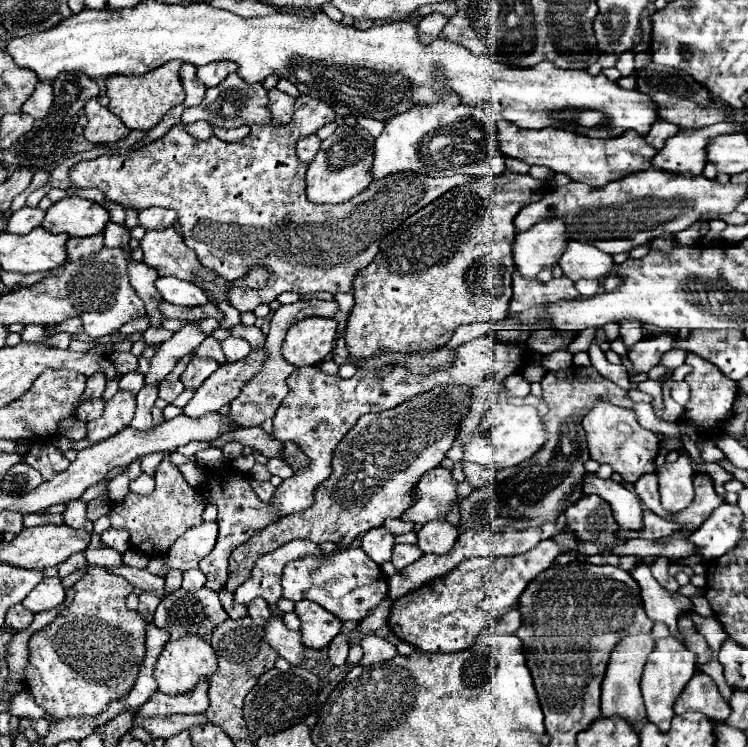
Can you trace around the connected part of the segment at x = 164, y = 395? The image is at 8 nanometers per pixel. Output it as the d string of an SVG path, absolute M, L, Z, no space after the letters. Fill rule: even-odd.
M184 356L160 384L160 398L168 404L172 404L178 398L178 394L182 394L182 390L184 390L184 384L180 382L180 376L186 368L186 360L188 360L188 356Z

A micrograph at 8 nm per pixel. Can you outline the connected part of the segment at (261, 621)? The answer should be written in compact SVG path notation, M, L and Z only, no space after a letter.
M252 600L252 604L246 606L248 608L248 616L252 618L254 624L258 626L264 626L270 618L270 608L266 604L266 600Z

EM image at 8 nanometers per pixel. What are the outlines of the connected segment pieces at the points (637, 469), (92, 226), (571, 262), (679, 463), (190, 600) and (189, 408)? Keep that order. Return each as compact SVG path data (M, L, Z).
M596 402L596 406L582 420L582 426L588 438L590 458L612 466L612 470L620 474L626 484L636 484L640 476L656 470L654 460L660 452L660 438L652 430L646 430L638 424L634 410L612 406L610 402Z
M78 196L62 198L60 202L54 202L42 220L42 228L60 234L66 232L70 236L94 236L100 234L110 220L110 214L104 206L84 200Z
M572 240L560 258L560 266L564 276L568 276L574 282L578 282L580 278L602 280L612 272L614 260L610 254L600 252L596 246L588 242Z
M680 456L674 464L664 462L658 470L658 484L660 484L660 500L666 512L676 514L684 510L694 500L692 476L694 468L688 456Z
M180 588L180 590L176 590L174 594L170 594L162 600L156 608L156 614L154 614L154 624L160 626L160 628L166 628L170 632L172 640L184 636L186 632L188 634L198 634L202 638L210 638L214 626L222 624L224 620L228 620L228 614L224 612L224 608L220 604L218 594L214 590L208 590L208 588L194 590L194 592L188 592L188 590Z
M266 350L250 352L248 358L232 364L222 364L194 394L194 398L184 406L186 416L204 416L208 412L218 412L224 404L230 404L242 390L242 386L262 370Z

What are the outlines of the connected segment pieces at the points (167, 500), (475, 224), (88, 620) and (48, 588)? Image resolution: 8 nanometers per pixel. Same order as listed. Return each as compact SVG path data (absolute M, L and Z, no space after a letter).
M166 454L154 474L156 490L150 496L128 494L124 502L116 502L110 510L110 522L114 528L126 528L132 538L132 546L144 554L162 556L188 528L198 526L202 522L204 506L194 498L194 488L184 480L182 472L176 464L172 464L170 456Z
M506 172L500 178L480 178L474 184L468 182L464 186L456 186L450 192L446 192L444 196L440 196L438 200L434 200L432 204L428 204L428 208L418 210L416 214L412 214L406 222L402 222L392 234L388 234L382 244L380 244L380 252L376 254L374 262L370 266L366 266L364 270L360 270L354 278L354 286L352 286L352 294L354 294L354 308L350 312L348 318L348 328L346 328L346 346L348 346L348 354L352 358L372 358L376 354L382 352L418 352L418 350L434 350L444 346L454 330L462 324L472 324L472 322L500 322L508 316L508 304L512 298L512 272L514 272L514 258L512 258L512 240L516 238L516 228L514 228L514 216L516 212L520 212L520 208L524 208L526 204L540 200L544 194L544 184L534 180L530 174L514 174L514 172Z
M92 566L76 582L72 604L52 624L32 634L24 680L36 704L50 718L98 716L110 700L124 698L132 690L146 652L146 622L124 604L132 588L122 576L112 576L106 568Z
M44 578L26 598L24 598L24 608L30 610L32 614L52 610L64 602L64 588L58 578Z

